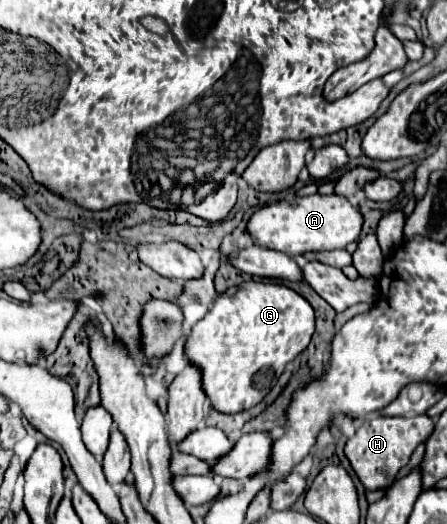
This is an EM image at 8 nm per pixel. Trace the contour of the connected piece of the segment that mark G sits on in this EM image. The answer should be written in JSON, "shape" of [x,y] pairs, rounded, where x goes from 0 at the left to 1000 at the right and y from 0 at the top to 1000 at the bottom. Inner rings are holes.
{"shape":[[[550,536],[488,563],[479,586],[456,601],[456,609],[447,609],[430,624],[412,670],[416,685],[452,708],[452,742],[470,761],[474,777],[492,788],[515,792],[577,773],[617,735],[635,700],[649,689],[658,689],[671,670],[689,662],[698,635],[702,635],[702,590],[680,567],[671,567],[662,555],[635,544]]]}

